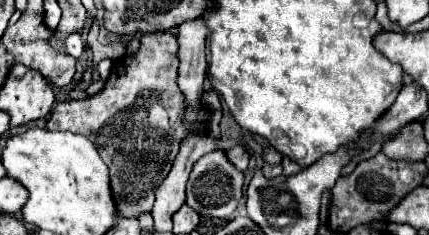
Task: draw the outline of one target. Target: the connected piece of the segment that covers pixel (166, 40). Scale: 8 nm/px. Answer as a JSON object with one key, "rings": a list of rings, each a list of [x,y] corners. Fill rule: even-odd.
{"rings":[[[151,32],[141,36],[141,46],[137,54],[115,60],[111,74],[99,94],[87,100],[65,100],[59,102],[53,110],[51,120],[47,122],[49,130],[73,132],[87,136],[101,158],[109,166],[111,190],[117,202],[119,218],[141,216],[151,212],[155,194],[151,194],[163,178],[169,174],[173,160],[179,152],[181,142],[189,134],[205,134],[211,110],[201,108],[197,122],[185,122],[185,96],[177,88],[177,66],[175,66],[175,48],[177,38],[173,32]],[[151,104],[159,104],[169,114],[171,130],[165,134],[147,134],[145,124],[139,124],[135,116],[147,110]]]}

